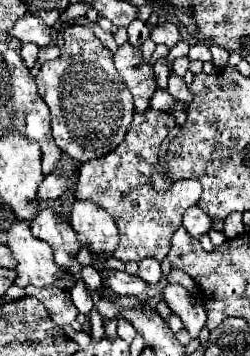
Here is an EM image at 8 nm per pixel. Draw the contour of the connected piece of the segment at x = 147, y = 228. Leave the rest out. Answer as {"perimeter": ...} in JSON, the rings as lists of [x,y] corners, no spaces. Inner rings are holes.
{"perimeter":[[[149,109],[143,115],[135,115],[123,143],[115,151],[101,159],[93,159],[79,169],[75,197],[87,197],[97,207],[109,211],[109,215],[115,219],[121,235],[115,257],[123,263],[139,263],[145,257],[163,261],[169,253],[173,233],[181,227],[185,209],[197,205],[197,201],[201,199],[201,183],[193,179],[173,183],[165,193],[157,193],[149,183],[151,169],[159,159],[161,143],[167,139],[173,127],[173,119],[169,119],[169,113],[163,111]]]}

